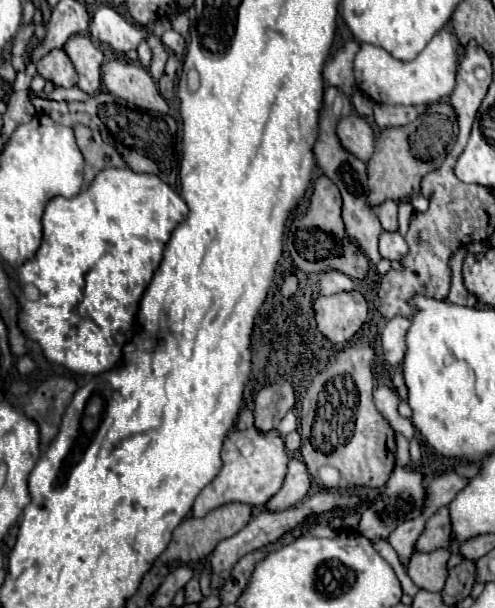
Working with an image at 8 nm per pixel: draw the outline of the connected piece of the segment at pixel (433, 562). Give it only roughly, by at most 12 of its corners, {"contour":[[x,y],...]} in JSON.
{"contour":[[446,548],[414,552],[408,576],[418,588],[440,592],[448,574]]}

